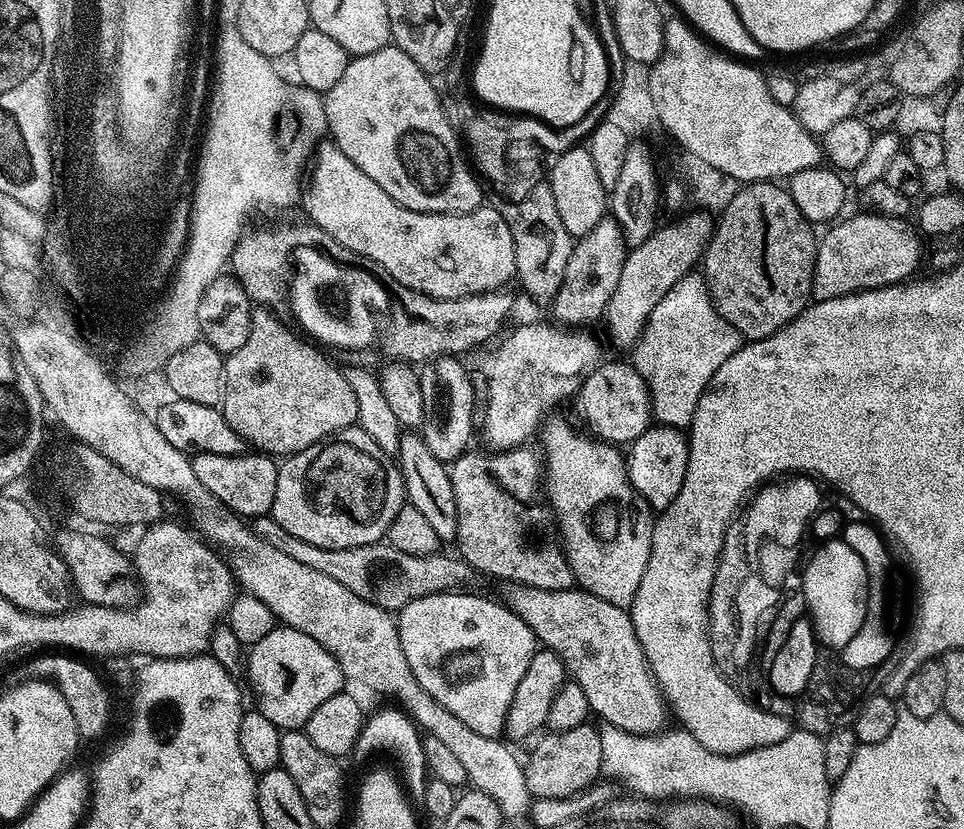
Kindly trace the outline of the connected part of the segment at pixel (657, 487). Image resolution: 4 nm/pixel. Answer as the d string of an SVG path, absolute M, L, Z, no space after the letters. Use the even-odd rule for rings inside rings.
M653 423L648 429L633 440L626 452L628 466L628 480L646 498L646 502L653 510L662 510L678 498L678 490L682 490L682 478L686 478L686 466L688 465L688 441L689 437L681 429L671 428L668 424Z

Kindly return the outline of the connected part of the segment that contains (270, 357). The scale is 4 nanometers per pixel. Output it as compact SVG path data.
M253 307L252 325L250 334L246 334L246 342L224 356L222 411L226 422L242 437L245 445L252 447L253 444L256 447L253 449L260 454L287 458L306 450L306 446L314 446L314 442L330 434L353 427L358 420L358 401L341 369L332 365L315 343L307 344L303 335L295 336L276 316L279 315L267 307Z

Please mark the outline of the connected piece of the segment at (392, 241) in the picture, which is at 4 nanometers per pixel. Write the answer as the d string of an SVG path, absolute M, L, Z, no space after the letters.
M327 147L315 159L316 170L312 185L307 185L306 200L308 196L311 223L326 230L342 246L386 266L402 286L443 300L495 292L517 275L514 239L496 206L481 206L460 216L415 212L394 202L340 148Z

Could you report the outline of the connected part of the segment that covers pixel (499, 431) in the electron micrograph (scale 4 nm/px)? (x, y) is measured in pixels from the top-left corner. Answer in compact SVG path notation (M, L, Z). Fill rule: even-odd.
M530 322L501 339L503 342L488 370L488 400L482 426L482 440L487 451L495 454L521 447L526 442L524 440L530 437L535 429L539 429L544 412L566 398L571 399L579 391L583 379L602 362L600 346L592 335L582 332L586 330L567 330L554 326L544 322Z

